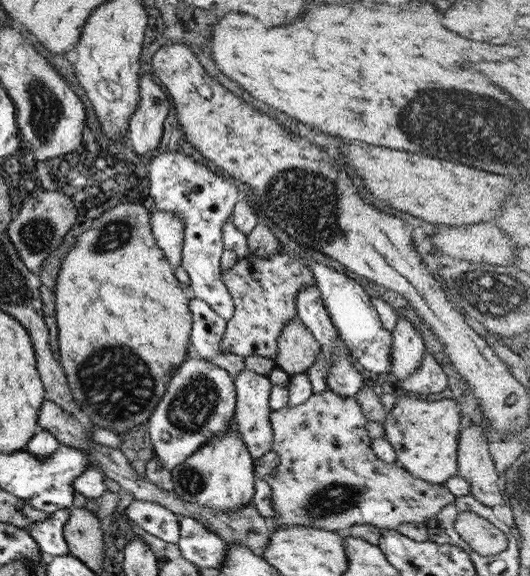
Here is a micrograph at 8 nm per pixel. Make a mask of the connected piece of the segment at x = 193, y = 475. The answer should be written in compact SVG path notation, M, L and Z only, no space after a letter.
M233 417L225 433L215 434L171 471L172 489L183 501L224 512L234 512L251 502L256 478L247 446L240 439Z

